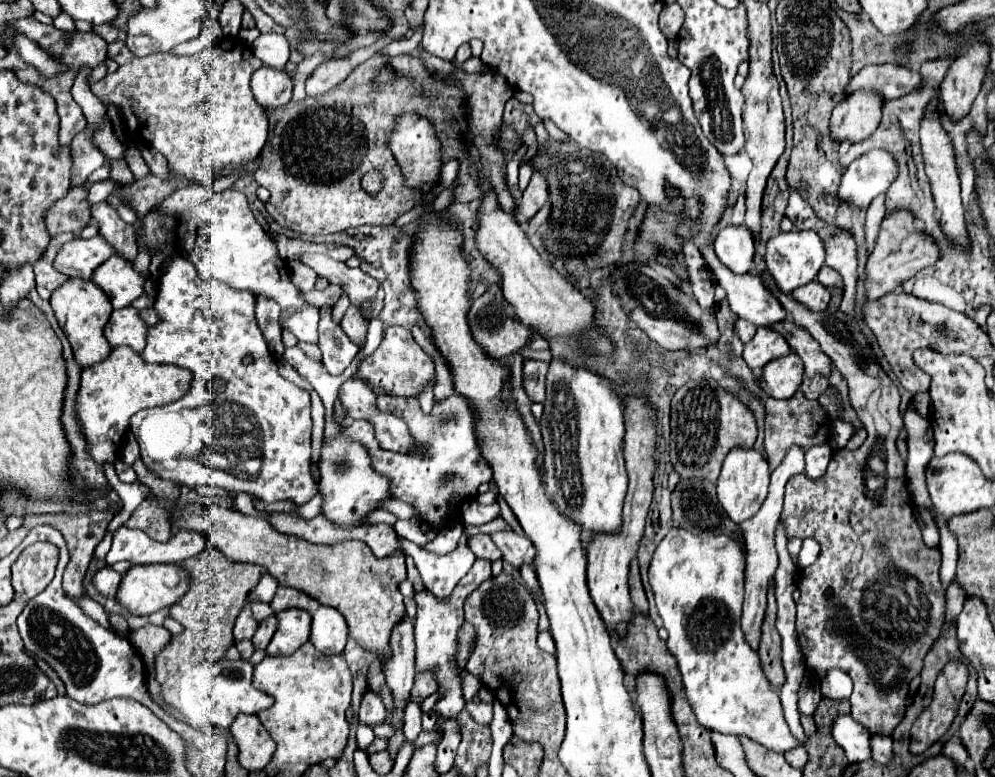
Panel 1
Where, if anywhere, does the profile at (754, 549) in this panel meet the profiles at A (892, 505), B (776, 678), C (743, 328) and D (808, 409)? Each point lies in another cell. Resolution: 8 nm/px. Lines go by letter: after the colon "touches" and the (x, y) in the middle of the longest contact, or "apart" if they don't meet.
A: touches (784, 490)
B: touches (764, 614)
C: apart
D: touches (785, 453)

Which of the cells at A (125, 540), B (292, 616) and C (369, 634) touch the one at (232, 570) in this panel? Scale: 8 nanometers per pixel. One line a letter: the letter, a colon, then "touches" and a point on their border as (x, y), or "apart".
A: touches (189, 557)
B: apart
C: touches (239, 561)

